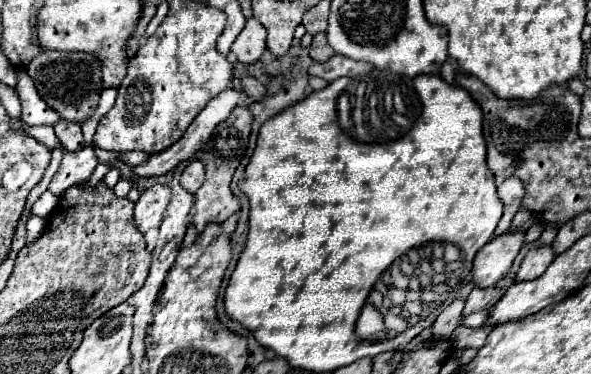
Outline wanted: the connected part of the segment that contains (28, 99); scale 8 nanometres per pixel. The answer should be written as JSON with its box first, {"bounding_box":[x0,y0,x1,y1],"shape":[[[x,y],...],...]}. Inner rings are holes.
{"bounding_box":[18,71,60,125],"shape":[[[18,71],[18,97],[22,103],[22,119],[28,125],[50,125],[60,121],[58,113],[50,109],[36,93],[34,83],[30,81],[26,71]]]}

